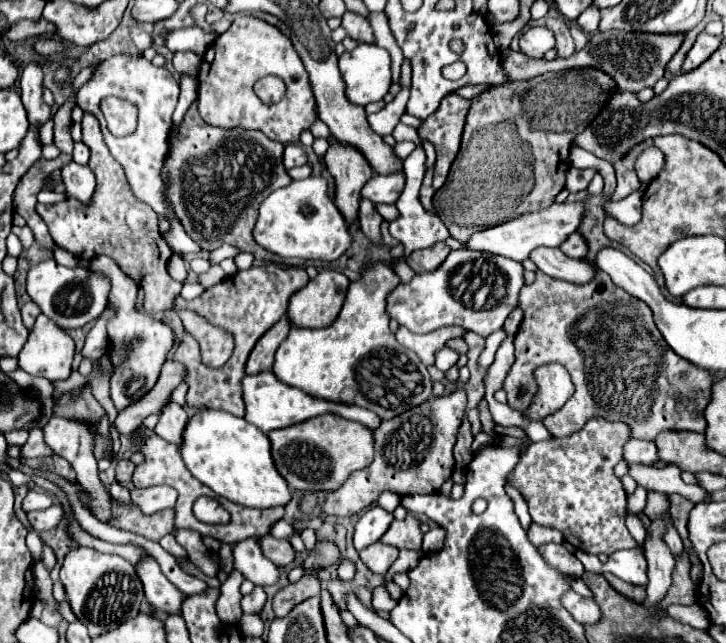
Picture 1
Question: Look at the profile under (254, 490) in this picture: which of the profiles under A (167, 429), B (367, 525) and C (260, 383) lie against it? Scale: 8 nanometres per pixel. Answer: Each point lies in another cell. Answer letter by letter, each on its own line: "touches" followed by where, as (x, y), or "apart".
A: touches (183, 432)
B: apart
C: touches (255, 426)

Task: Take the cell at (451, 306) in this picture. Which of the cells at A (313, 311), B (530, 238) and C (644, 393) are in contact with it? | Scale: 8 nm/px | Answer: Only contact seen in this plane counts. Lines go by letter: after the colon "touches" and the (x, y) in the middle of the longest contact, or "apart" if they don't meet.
A: apart
B: touches (493, 253)
C: touches (518, 295)

